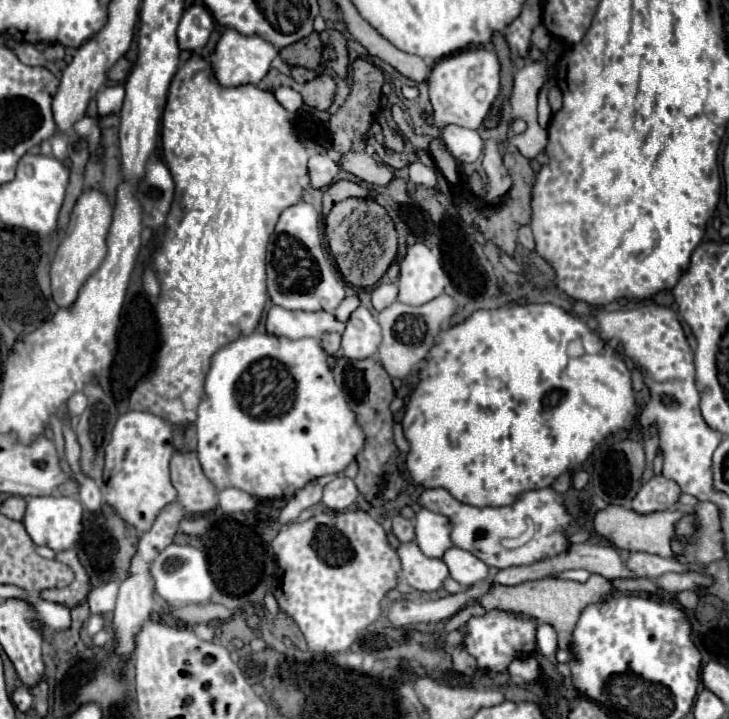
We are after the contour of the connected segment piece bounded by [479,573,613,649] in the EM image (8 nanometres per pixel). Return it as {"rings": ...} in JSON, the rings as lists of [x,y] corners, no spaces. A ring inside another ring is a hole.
{"rings":[[[593,573],[587,583],[547,577],[547,579],[527,581],[523,585],[513,585],[513,587],[491,583],[491,589],[483,597],[479,597],[479,605],[483,609],[505,609],[505,611],[513,611],[513,613],[533,615],[541,623],[549,623],[557,631],[559,647],[567,649],[571,643],[573,627],[575,627],[581,611],[585,609],[585,605],[595,603],[595,601],[603,601],[611,591],[613,591],[611,583],[605,577],[599,577],[597,573]]]}

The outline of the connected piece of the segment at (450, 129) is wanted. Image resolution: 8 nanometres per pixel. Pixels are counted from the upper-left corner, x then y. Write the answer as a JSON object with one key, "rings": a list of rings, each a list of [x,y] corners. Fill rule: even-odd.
{"rings":[[[445,125],[441,129],[441,139],[451,151],[451,155],[463,163],[473,163],[483,151],[483,139],[479,131],[473,129],[463,129],[459,125]]]}

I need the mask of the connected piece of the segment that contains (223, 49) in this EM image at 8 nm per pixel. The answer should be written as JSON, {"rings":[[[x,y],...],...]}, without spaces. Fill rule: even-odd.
{"rings":[[[225,29],[221,33],[221,39],[217,41],[213,53],[205,57],[205,61],[211,65],[213,75],[221,87],[241,87],[241,85],[257,85],[269,71],[273,57],[277,55],[277,49],[267,43],[261,37],[245,37],[239,35],[235,29]]]}

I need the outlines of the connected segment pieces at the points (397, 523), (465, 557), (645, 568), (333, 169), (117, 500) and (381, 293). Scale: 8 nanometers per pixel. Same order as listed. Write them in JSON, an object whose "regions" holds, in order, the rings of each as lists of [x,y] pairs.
{"regions":[[[[401,515],[393,517],[393,535],[399,541],[413,541],[415,539],[415,527],[411,519],[405,519]]],[[[459,547],[447,549],[447,553],[443,555],[443,561],[449,567],[449,575],[455,581],[459,581],[463,587],[481,583],[489,575],[489,569],[483,561],[479,561],[473,553],[467,553],[465,549],[459,549]]],[[[629,553],[629,557],[625,559],[627,569],[631,569],[631,573],[635,573],[637,577],[643,579],[655,579],[661,577],[663,573],[671,573],[671,571],[687,571],[687,569],[697,569],[691,565],[681,565],[675,559],[665,559],[659,555],[651,555],[651,553]]],[[[311,155],[309,163],[307,163],[307,169],[309,169],[311,187],[313,189],[323,189],[323,187],[327,187],[335,181],[339,165],[331,155]]],[[[127,411],[117,419],[111,441],[105,447],[105,485],[101,485],[103,499],[123,521],[133,525],[139,535],[147,533],[155,517],[167,505],[177,501],[177,493],[169,477],[169,461],[173,455],[171,439],[171,425],[161,417],[143,411]]],[[[395,283],[377,285],[377,287],[371,291],[371,301],[373,301],[375,311],[383,311],[383,309],[389,307],[391,303],[395,303],[395,301],[397,301],[397,295],[399,295],[399,289],[397,289]]]]}

